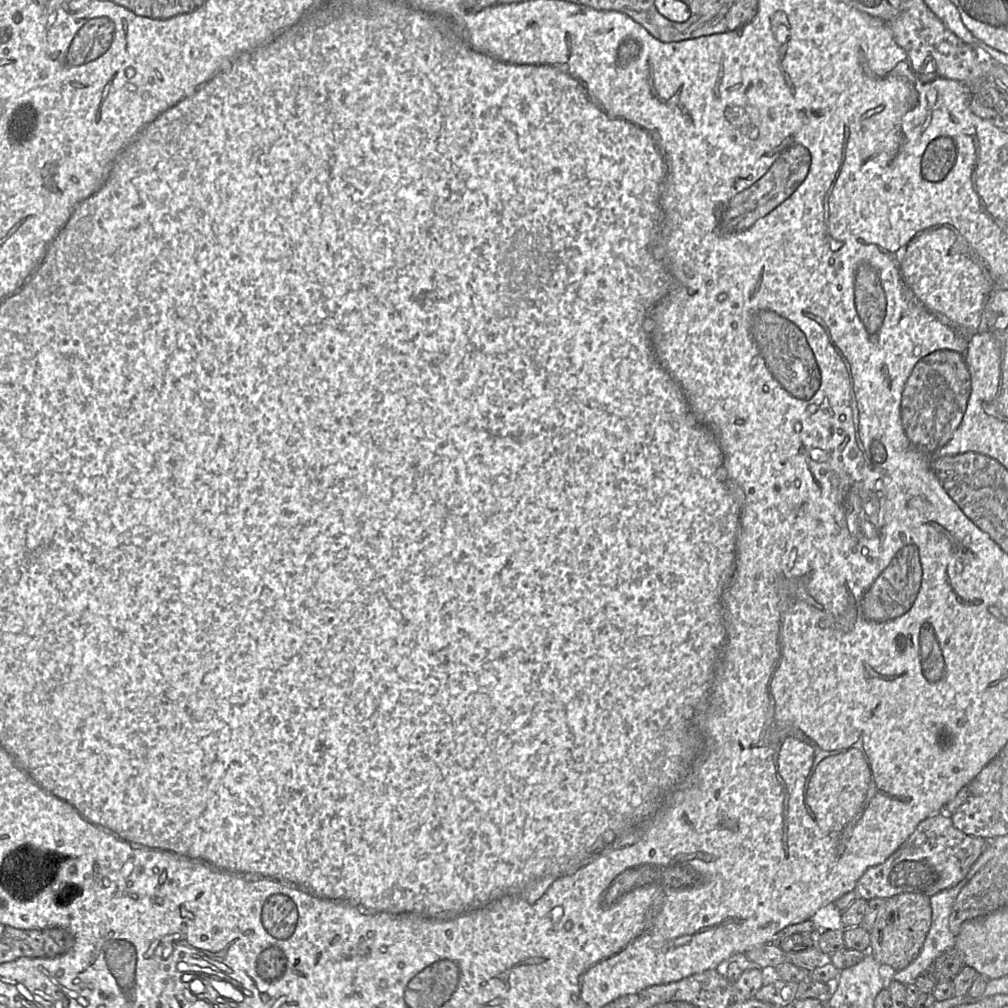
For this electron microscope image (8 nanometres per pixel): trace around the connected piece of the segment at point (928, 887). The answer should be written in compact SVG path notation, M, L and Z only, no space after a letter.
M938 813L921 821L908 839L883 863L868 868L856 883L854 891L862 899L889 899L902 893L916 893L929 898L940 891L959 883L968 873L971 866L980 857L988 840L983 837L965 834L955 827L951 816Z

